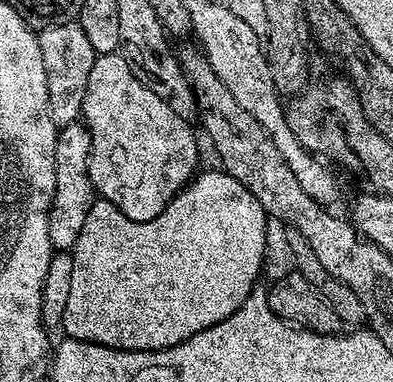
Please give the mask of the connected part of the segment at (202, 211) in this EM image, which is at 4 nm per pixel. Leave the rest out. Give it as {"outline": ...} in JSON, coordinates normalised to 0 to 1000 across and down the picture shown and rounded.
{"outline":[[[570,448],[552,453],[504,450],[489,476],[471,487],[463,503],[433,521],[425,531],[425,552],[405,576],[389,579],[379,589],[338,589],[323,563],[298,558],[293,539],[265,521],[239,524],[232,552],[221,552],[221,573],[211,584],[211,605],[201,605],[201,626],[181,654],[186,665],[186,707],[181,709],[181,762],[170,770],[170,814],[160,814],[160,835],[153,859],[165,861],[163,880],[191,893],[239,893],[244,903],[270,903],[285,914],[331,914],[333,919],[394,919],[397,914],[433,914],[578,835],[601,814],[634,770],[646,764],[649,746],[639,738],[664,715],[664,681],[674,673],[674,579],[679,560],[674,545],[639,510],[608,469],[598,469],[588,455]]]}

